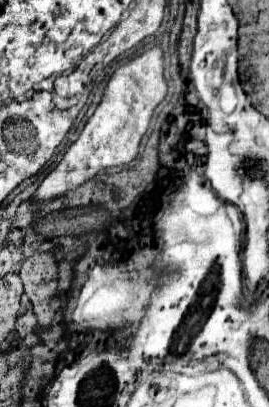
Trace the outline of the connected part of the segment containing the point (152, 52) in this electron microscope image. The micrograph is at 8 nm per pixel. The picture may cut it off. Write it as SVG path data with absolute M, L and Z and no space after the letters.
M150 48L142 56L120 66L112 74L104 90L102 102L86 122L80 138L68 148L62 162L42 180L40 188L34 194L34 200L36 202L52 200L56 196L62 196L66 190L78 188L104 168L124 166L132 162L138 154L138 146L150 124L152 112L164 100L164 96L166 96L166 80L162 74L160 48Z

